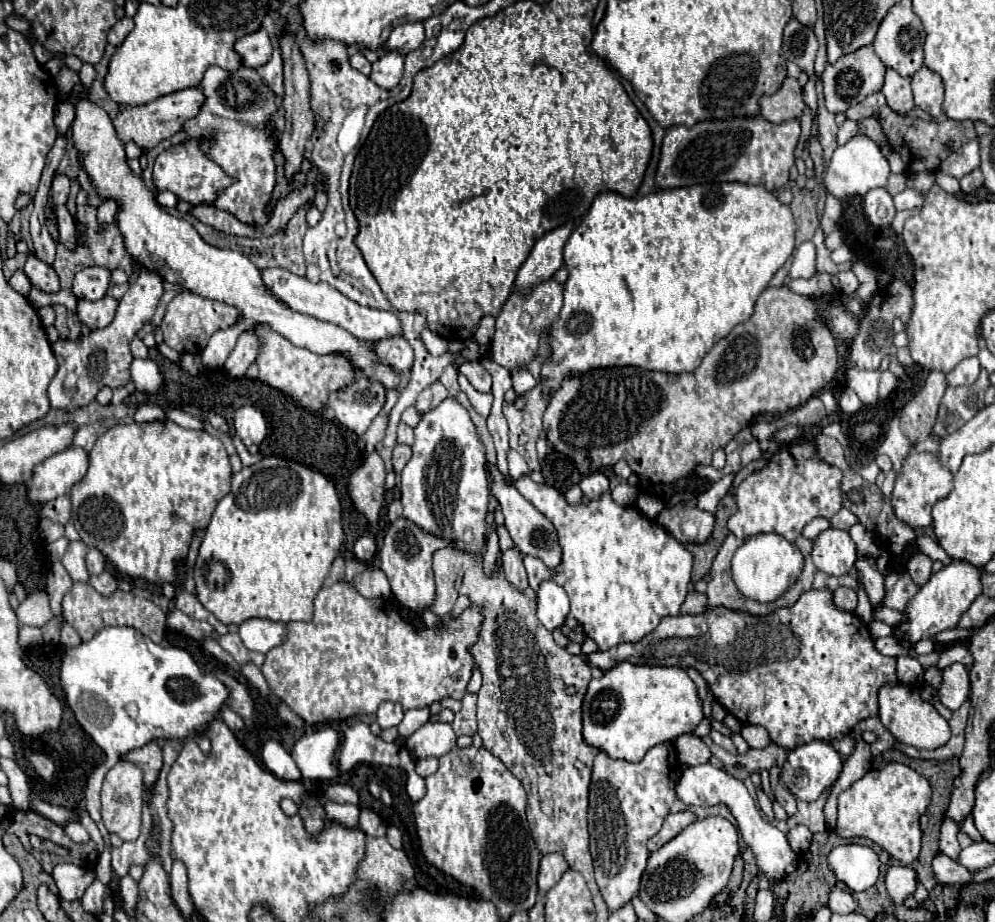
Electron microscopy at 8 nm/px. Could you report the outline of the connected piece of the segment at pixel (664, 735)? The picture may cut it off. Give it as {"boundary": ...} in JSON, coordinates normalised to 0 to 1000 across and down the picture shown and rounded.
{"boundary":[[[626,717],[616,726],[608,728],[606,734],[592,741],[586,760],[586,799],[592,808],[610,815],[616,823],[640,828],[660,806],[678,804],[682,797],[696,793],[707,780],[707,762],[701,754],[701,743],[692,736],[684,723],[662,723],[662,721],[636,721]]]}

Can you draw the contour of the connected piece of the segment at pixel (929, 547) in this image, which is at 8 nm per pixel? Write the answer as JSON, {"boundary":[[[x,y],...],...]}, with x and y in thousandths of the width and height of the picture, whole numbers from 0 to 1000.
{"boundary":[[[924,580],[924,582],[922,582],[922,591],[924,591],[924,595],[926,595],[936,608],[946,608],[948,613],[954,613],[954,611],[958,608],[934,580]]]}

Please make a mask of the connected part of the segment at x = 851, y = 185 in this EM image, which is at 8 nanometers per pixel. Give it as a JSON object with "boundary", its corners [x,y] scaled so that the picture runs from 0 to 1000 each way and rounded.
{"boundary":[[[861,146],[861,149],[855,149],[849,157],[843,157],[839,162],[839,166],[833,175],[833,181],[831,181],[829,201],[835,211],[839,211],[841,216],[849,216],[855,209],[869,211],[871,207],[875,207],[879,203],[889,203],[891,192],[893,192],[891,170],[885,166],[881,155],[877,155],[871,146]]]}

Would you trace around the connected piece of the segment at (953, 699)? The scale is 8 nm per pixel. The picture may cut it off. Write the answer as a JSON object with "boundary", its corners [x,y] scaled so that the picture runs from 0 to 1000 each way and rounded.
{"boundary":[[[958,719],[958,721],[948,726],[948,739],[946,739],[946,745],[944,745],[944,758],[952,769],[962,771],[974,758],[974,747],[976,747],[974,728],[972,728],[970,721]]]}

